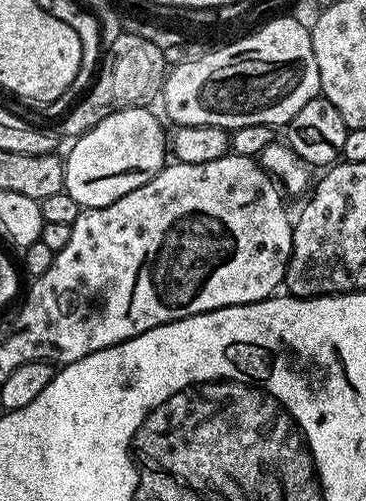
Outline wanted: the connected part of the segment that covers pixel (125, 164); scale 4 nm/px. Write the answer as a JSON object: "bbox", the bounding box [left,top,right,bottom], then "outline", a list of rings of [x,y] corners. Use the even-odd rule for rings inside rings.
{"bbox":[63,106,169,210],"outline":[[[145,106],[125,108],[105,116],[101,124],[89,128],[70,143],[71,151],[63,158],[63,189],[83,210],[105,208],[149,184],[169,162],[169,134],[159,118]]]}

